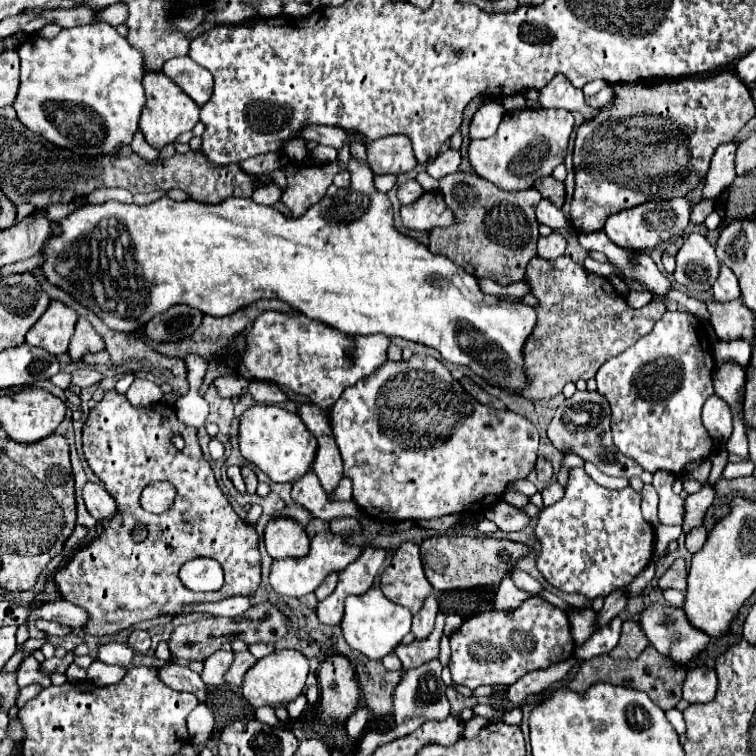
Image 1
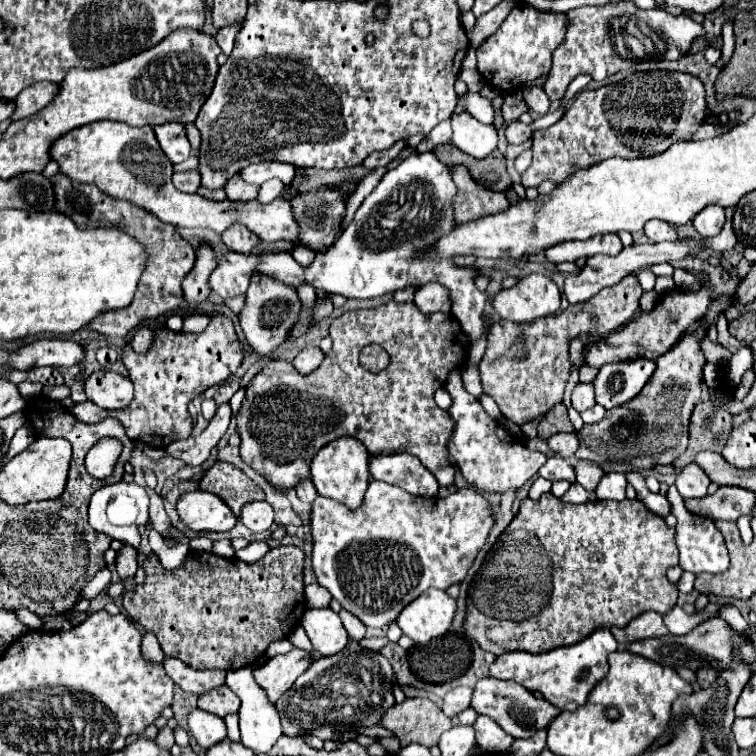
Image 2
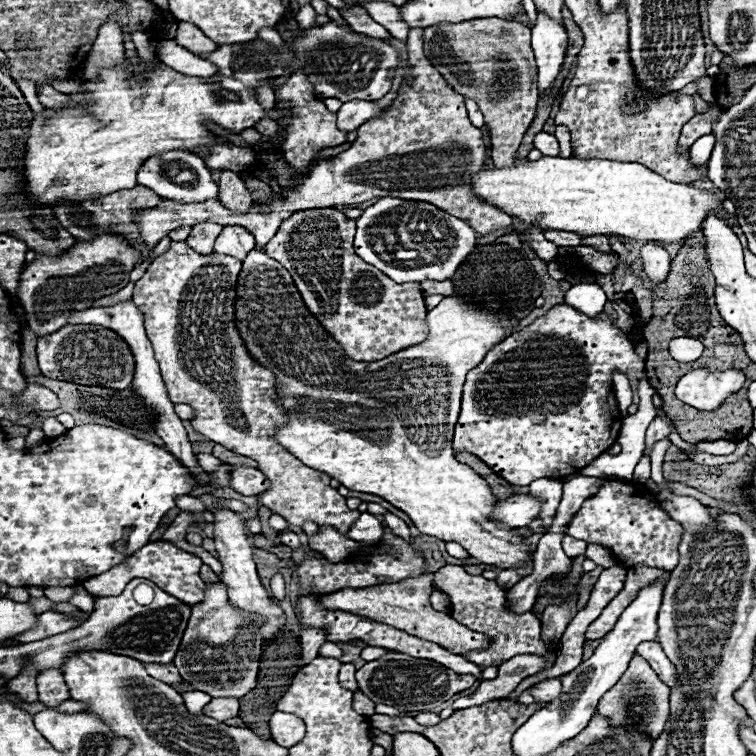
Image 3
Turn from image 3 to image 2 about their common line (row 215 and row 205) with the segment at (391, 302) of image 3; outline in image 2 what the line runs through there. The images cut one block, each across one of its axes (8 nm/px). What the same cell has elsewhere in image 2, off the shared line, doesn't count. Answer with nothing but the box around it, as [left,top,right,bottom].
[290,184,354,250]

